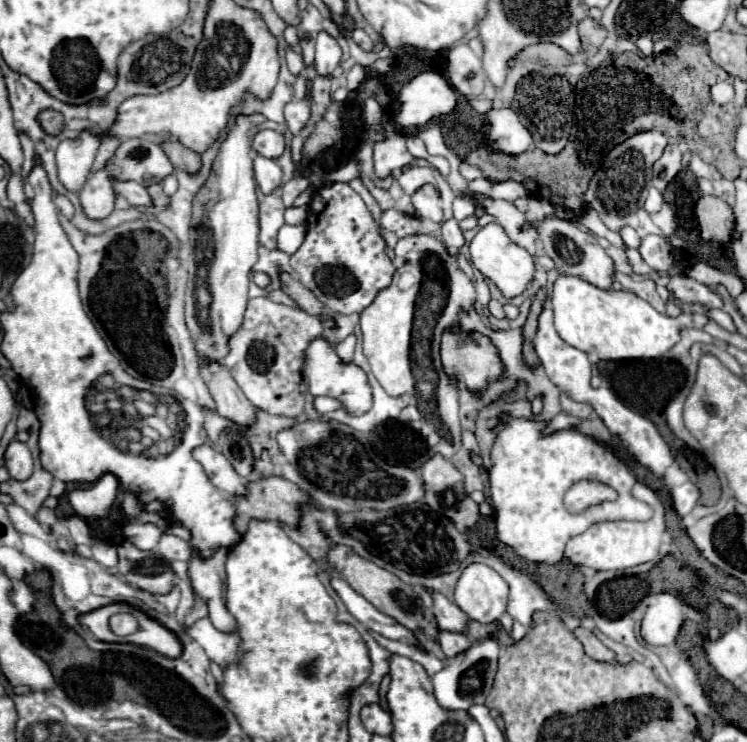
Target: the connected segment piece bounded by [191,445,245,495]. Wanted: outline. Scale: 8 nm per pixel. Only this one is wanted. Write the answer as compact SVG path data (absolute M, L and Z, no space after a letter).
M199 445L193 449L191 455L203 465L209 481L225 495L241 495L241 491L245 491L245 479L237 475L225 455L215 451L211 445Z

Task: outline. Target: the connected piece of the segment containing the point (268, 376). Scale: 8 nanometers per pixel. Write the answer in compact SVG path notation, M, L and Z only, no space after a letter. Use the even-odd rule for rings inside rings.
M267 297L249 299L243 325L227 341L229 353L223 357L223 365L255 407L267 413L297 419L303 415L303 395L307 391L301 375L303 355L309 343L317 339L321 331L321 321L307 315L299 307L279 305Z

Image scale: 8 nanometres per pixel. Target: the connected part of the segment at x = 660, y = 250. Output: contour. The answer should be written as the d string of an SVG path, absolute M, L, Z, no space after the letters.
M647 235L639 245L639 253L643 255L645 263L655 271L671 271L675 267L673 249L669 241L659 235Z

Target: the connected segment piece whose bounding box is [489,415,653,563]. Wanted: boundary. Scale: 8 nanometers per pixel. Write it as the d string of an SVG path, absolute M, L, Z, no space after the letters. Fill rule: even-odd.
M505 415L503 421L497 425L497 439L491 449L493 467L489 471L489 479L491 479L491 497L495 503L497 535L505 545L513 547L517 551L517 555L521 555L527 561L559 563L563 559L565 543L571 537L587 531L591 525L601 523L601 521L645 521L645 519L649 519L649 515L653 515L653 511L649 511L649 507L645 503L631 497L631 487L635 485L637 479L627 469L627 465L615 457L615 453L609 447L605 447L603 443L597 443L589 435L573 431L573 429L559 429L559 431L543 433L547 425L549 425L549 421L511 417L511 415ZM581 479L595 479L595 481L607 483L613 489L617 489L617 493L619 493L617 501L609 503L609 519L583 519L583 515L581 517L571 515L563 507L563 495L567 493L567 489L573 483L577 483Z

